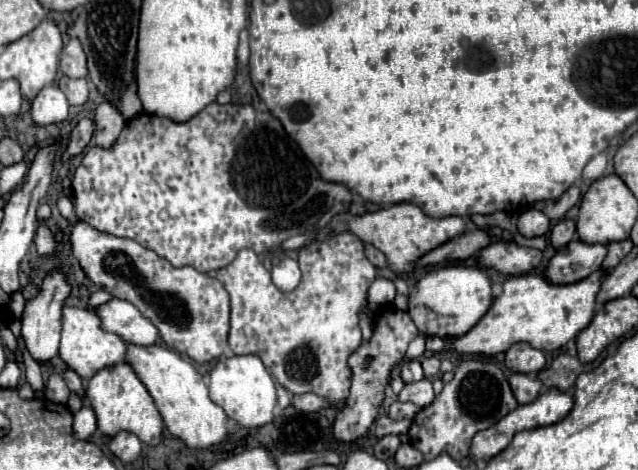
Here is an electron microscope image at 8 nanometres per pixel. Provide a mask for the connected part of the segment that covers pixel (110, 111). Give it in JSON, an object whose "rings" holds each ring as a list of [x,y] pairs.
{"rings":[[[103,101],[95,109],[95,143],[99,147],[111,147],[123,127],[125,119],[121,119],[121,113],[111,103]]]}

